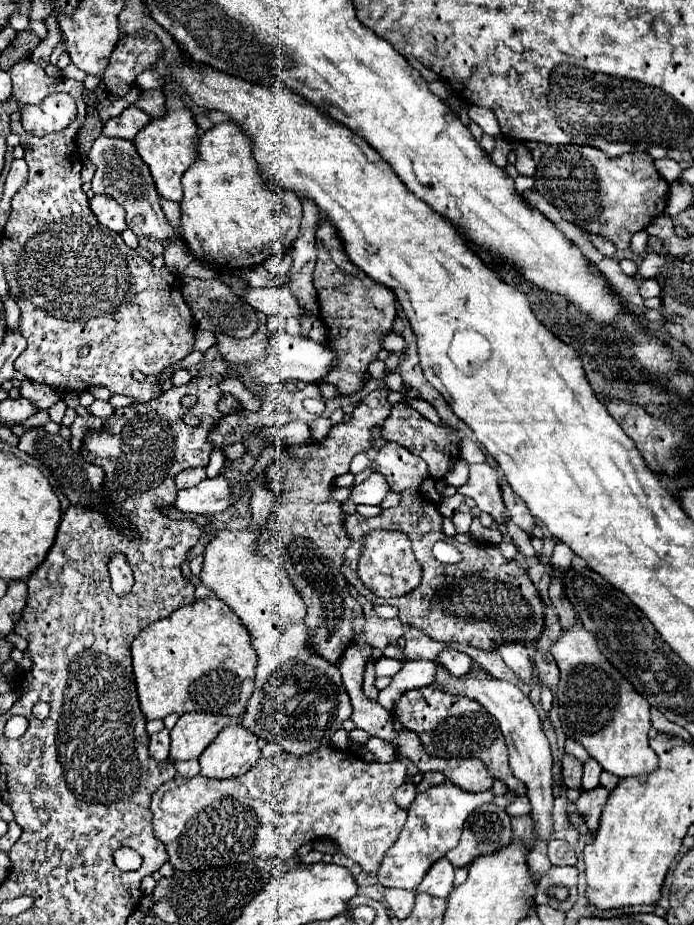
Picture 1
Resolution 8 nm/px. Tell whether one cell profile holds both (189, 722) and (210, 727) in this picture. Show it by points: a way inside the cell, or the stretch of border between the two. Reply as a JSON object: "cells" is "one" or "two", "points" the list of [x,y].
{"cells":"one","points":[[199,724]]}

